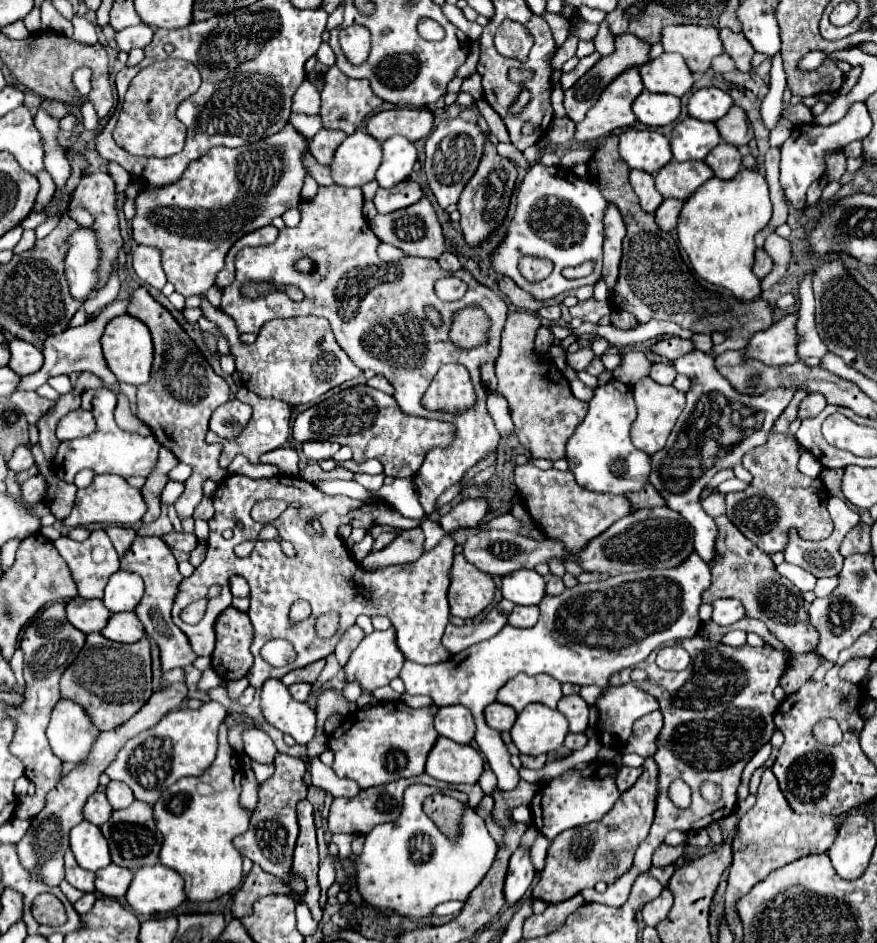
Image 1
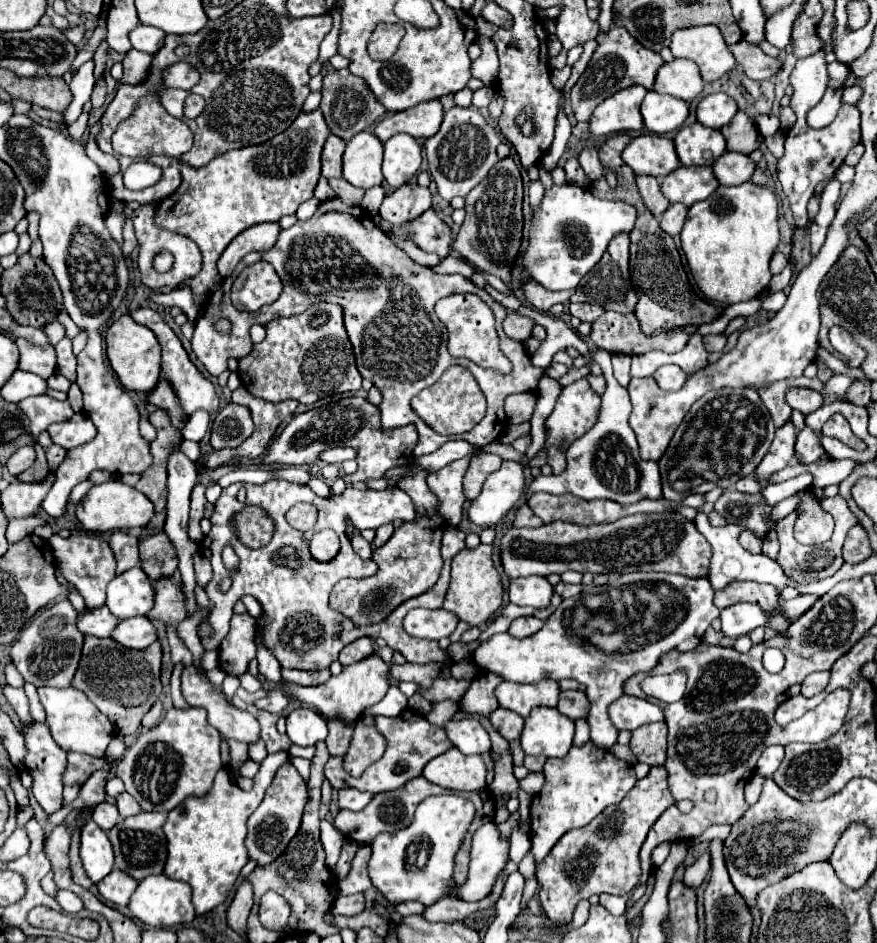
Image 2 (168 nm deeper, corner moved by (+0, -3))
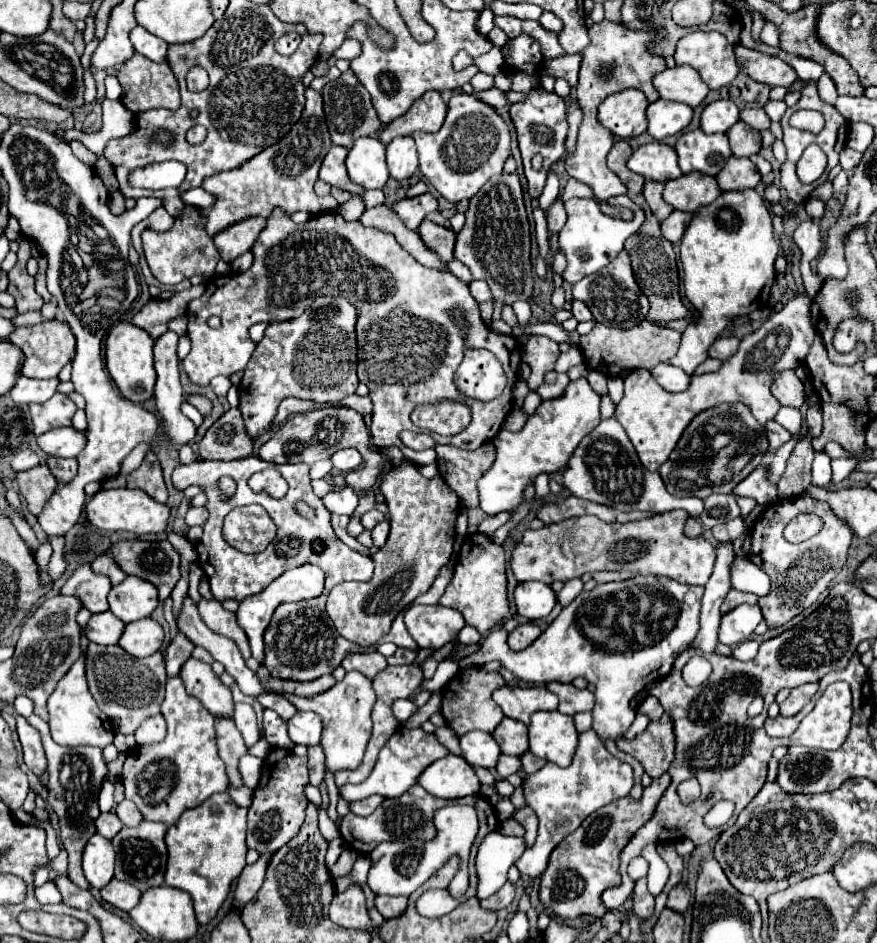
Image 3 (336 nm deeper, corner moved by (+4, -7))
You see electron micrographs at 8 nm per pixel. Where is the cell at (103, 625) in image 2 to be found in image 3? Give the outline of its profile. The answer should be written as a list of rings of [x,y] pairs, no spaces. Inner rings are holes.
[[[110,610],[94,614],[86,626],[86,636],[90,636],[92,642],[108,646],[108,644],[118,644],[122,632],[124,632],[124,622],[118,620]]]

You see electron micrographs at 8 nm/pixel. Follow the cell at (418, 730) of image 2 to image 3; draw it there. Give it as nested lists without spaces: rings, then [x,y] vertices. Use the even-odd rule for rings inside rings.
[[[400,728],[388,740],[388,744],[382,746],[370,776],[364,782],[360,782],[360,784],[346,784],[346,788],[342,788],[342,796],[348,802],[364,800],[364,798],[368,798],[372,794],[380,794],[384,798],[402,796],[404,792],[408,792],[416,784],[418,776],[424,772],[426,766],[430,766],[432,762],[436,762],[440,756],[446,756],[446,754],[448,754],[448,750],[436,740],[434,734],[426,734],[422,728],[416,728],[416,730]]]

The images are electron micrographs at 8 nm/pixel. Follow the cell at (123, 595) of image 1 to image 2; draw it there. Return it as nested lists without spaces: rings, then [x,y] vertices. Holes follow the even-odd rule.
[[[140,566],[118,574],[106,590],[106,606],[120,620],[146,616],[152,608],[152,600],[154,592],[150,578]]]

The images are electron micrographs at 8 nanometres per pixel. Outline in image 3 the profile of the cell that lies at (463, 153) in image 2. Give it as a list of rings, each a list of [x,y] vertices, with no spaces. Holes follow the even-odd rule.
[[[454,92],[448,102],[448,116],[444,126],[434,132],[414,132],[418,154],[420,154],[420,170],[424,178],[450,202],[458,204],[460,200],[470,200],[478,194],[478,190],[496,174],[502,174],[504,162],[512,158],[510,150],[510,128],[506,120],[486,102],[476,98],[474,94]]]

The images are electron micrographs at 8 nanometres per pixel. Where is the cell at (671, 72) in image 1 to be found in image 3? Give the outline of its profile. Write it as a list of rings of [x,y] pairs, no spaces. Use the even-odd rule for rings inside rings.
[[[674,66],[656,74],[654,88],[658,90],[660,98],[684,102],[692,108],[696,108],[710,92],[710,88],[702,82],[698,72],[690,66]]]

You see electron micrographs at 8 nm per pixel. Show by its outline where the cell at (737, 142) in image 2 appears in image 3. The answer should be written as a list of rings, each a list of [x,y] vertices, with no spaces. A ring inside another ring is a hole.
[[[742,120],[734,124],[734,128],[730,128],[730,132],[726,134],[730,138],[730,148],[734,156],[752,156],[760,152],[760,146],[762,146],[760,132],[750,128],[748,124],[742,124]]]

